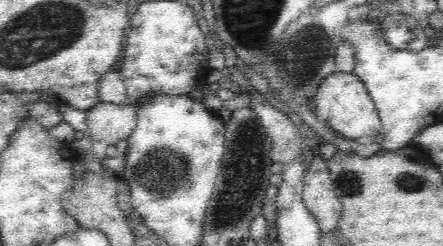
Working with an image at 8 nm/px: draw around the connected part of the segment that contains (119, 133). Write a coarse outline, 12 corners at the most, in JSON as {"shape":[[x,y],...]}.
{"shape":[[97,102],[85,111],[94,141],[116,145],[136,126],[136,105]]}

